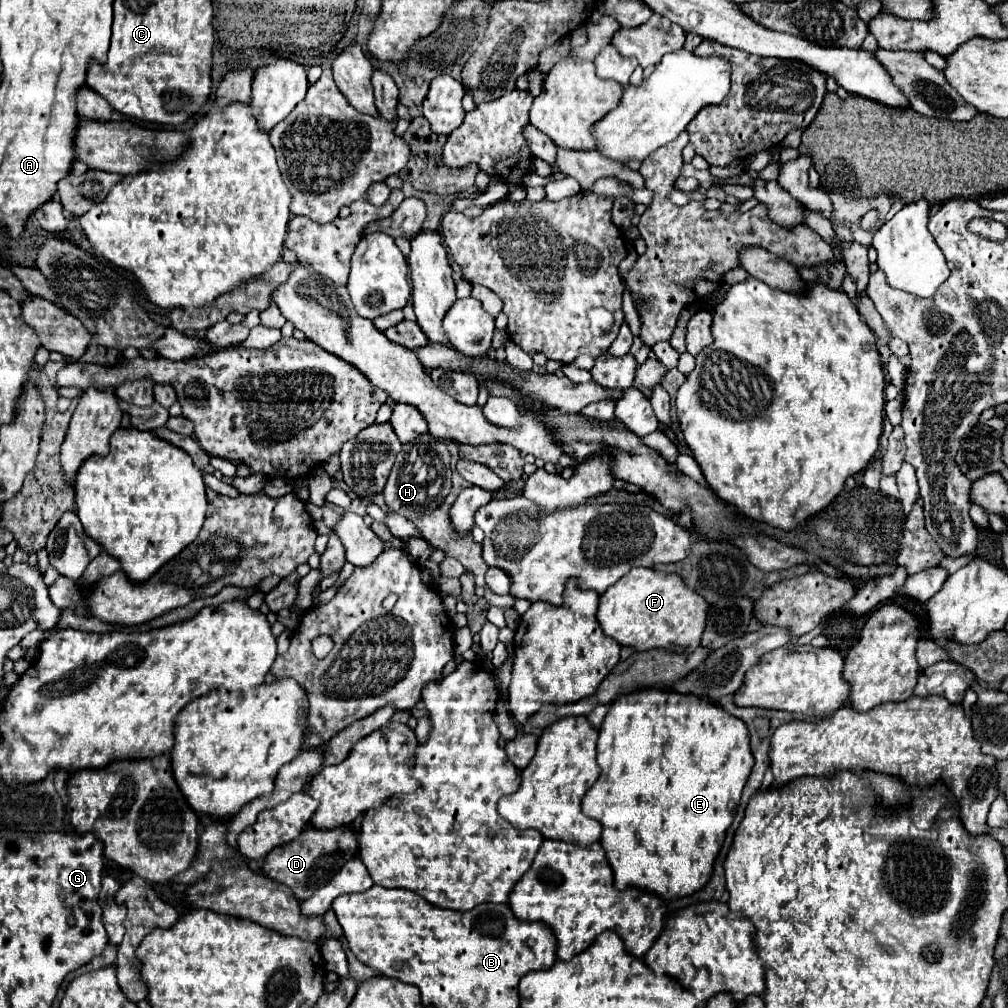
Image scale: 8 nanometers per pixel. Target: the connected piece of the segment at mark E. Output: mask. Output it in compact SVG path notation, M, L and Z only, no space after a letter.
M663 688L623 694L609 706L599 728L597 762L601 776L585 792L581 812L603 826L599 842L613 868L615 886L619 890L633 886L655 894L663 902L701 890L711 878L713 862L753 768L745 724L709 700L673 694Z

